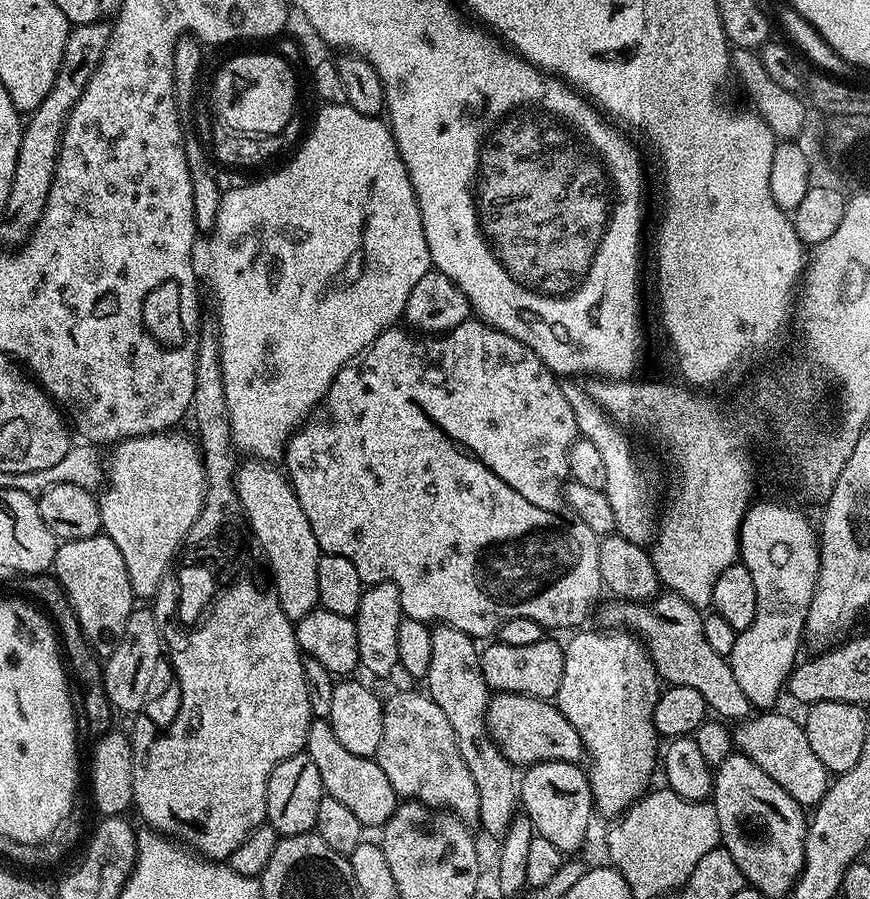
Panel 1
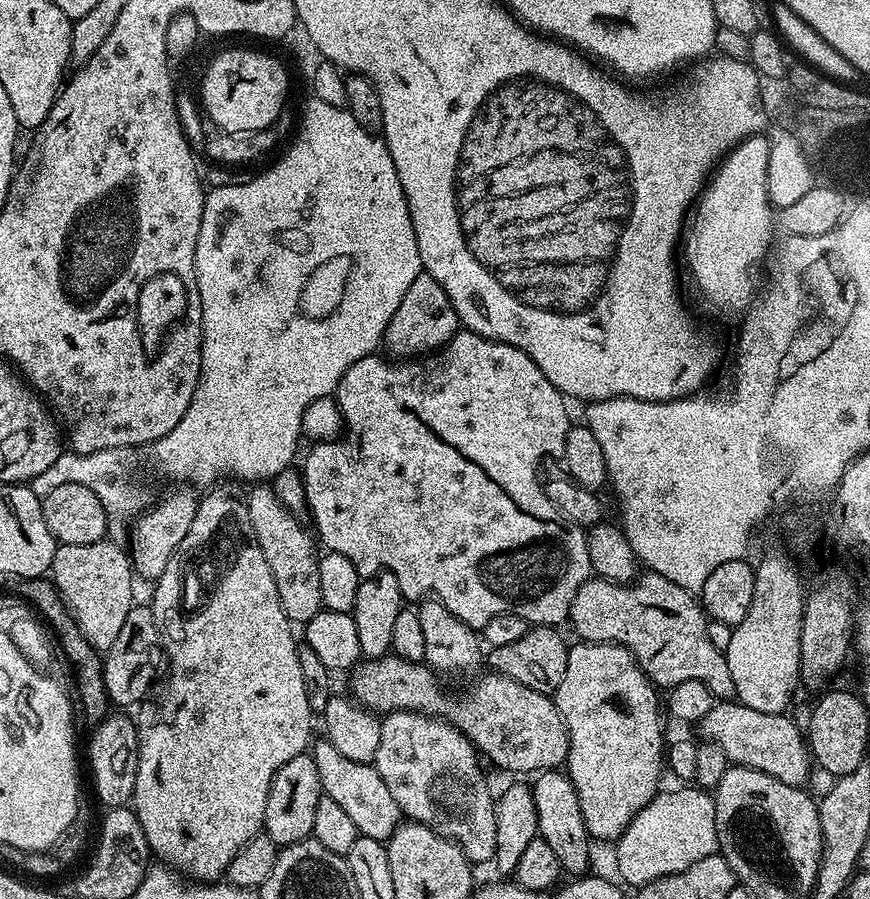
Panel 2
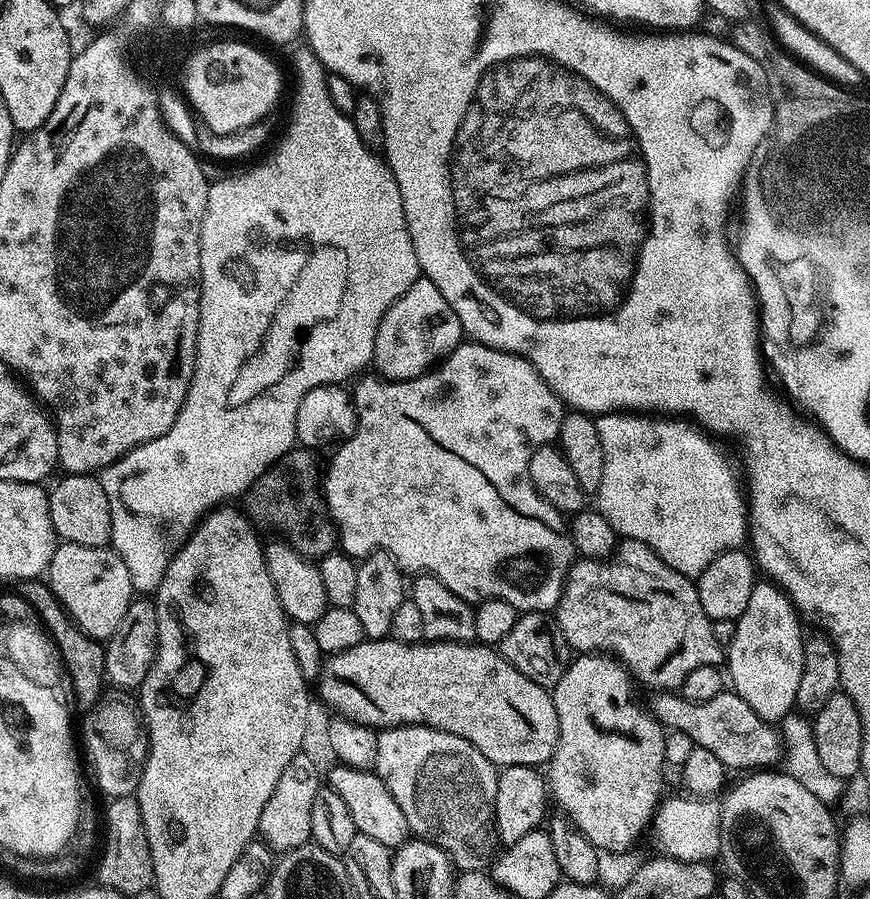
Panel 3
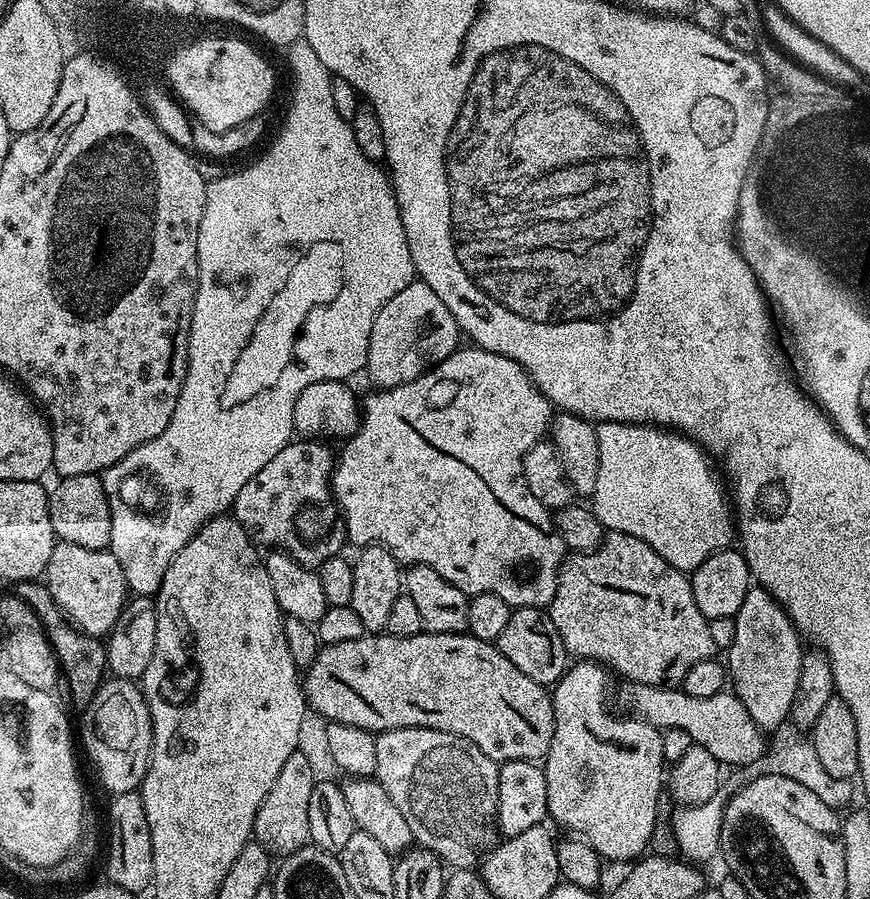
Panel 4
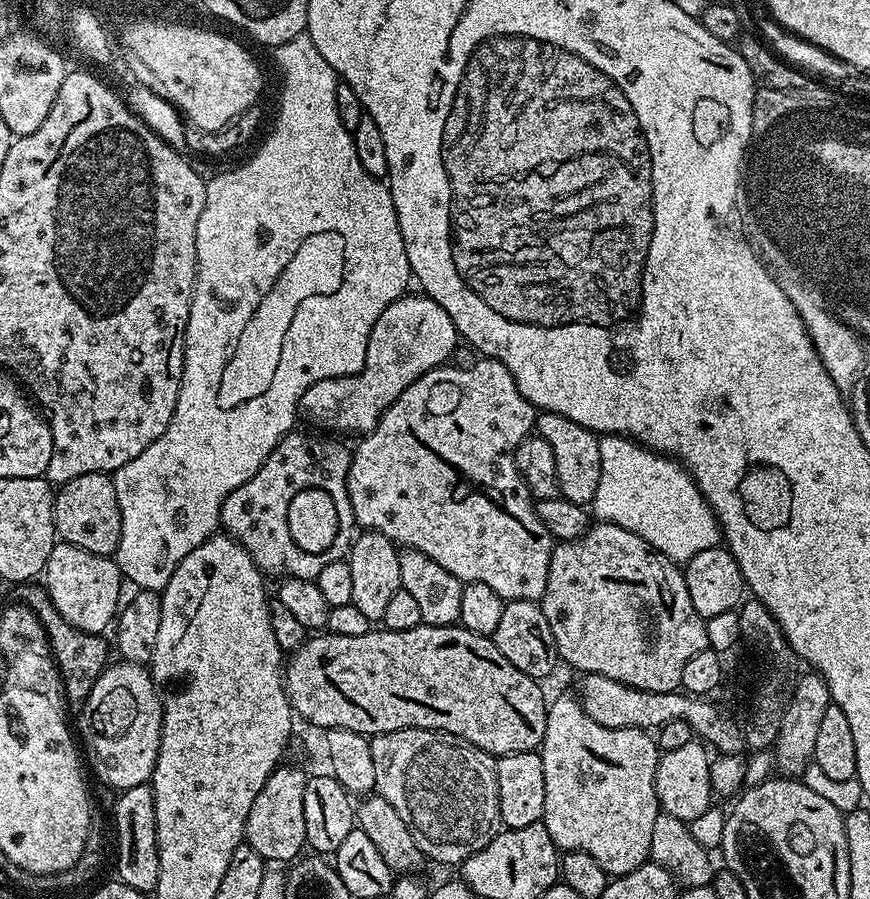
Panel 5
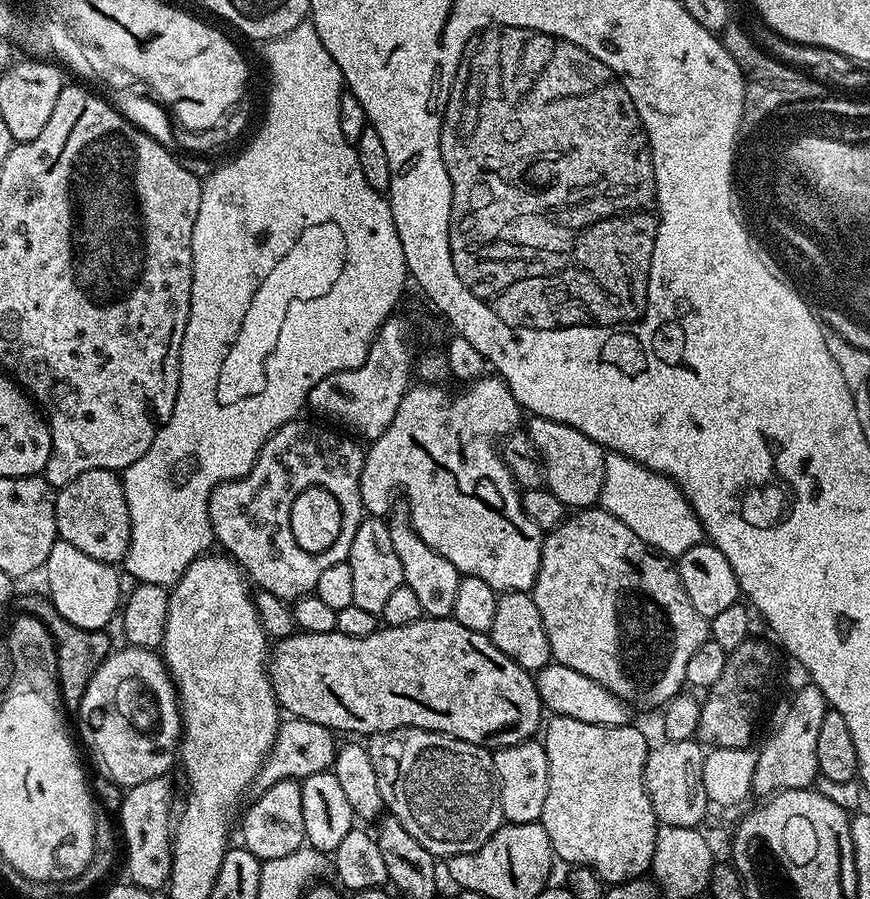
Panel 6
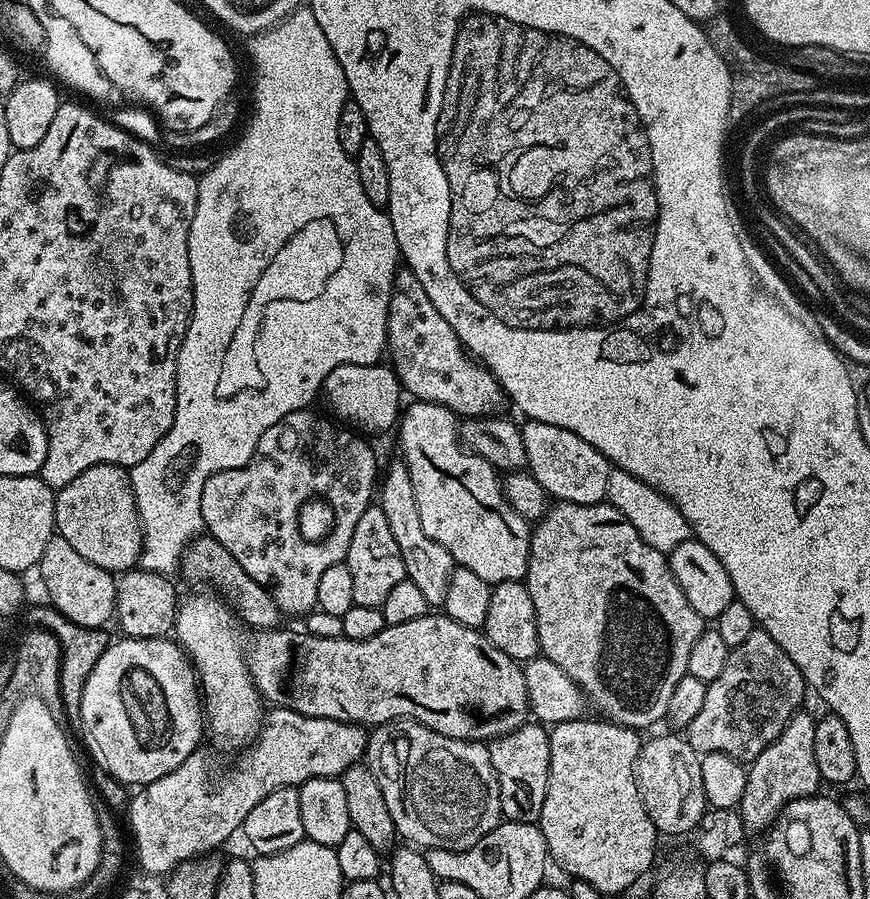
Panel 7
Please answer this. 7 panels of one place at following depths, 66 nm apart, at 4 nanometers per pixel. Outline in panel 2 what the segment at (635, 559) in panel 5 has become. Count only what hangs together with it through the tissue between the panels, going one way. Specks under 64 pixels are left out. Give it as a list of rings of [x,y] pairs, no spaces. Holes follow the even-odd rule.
[[[645,571],[631,584],[590,578],[574,594],[568,620],[579,639],[593,644],[620,644],[629,648],[636,664],[653,685],[671,690],[678,682],[702,682],[721,701],[733,699],[736,691],[724,653],[710,642],[709,617],[693,593],[674,586],[670,578]]]

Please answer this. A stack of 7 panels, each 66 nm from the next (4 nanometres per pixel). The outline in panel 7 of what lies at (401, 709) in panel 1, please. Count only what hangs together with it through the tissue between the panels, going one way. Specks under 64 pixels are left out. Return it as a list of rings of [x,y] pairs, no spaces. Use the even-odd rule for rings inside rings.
[[[391,720],[388,724],[377,724],[368,732],[368,750],[366,753],[366,763],[374,778],[378,778],[378,786],[382,786],[382,798],[386,798],[386,807],[390,809],[390,818],[394,818],[394,826],[401,837],[404,836],[409,845],[419,846],[421,849],[430,848],[453,848],[461,852],[474,842],[478,842],[490,830],[494,830],[502,823],[502,813],[500,810],[500,783],[494,774],[494,766],[490,762],[488,744],[475,740],[459,740],[458,738],[446,738],[434,730],[430,730],[424,724],[418,724],[414,720]]]

